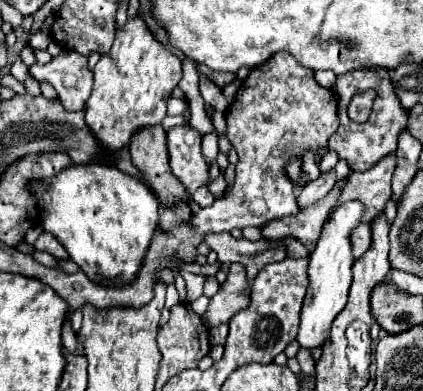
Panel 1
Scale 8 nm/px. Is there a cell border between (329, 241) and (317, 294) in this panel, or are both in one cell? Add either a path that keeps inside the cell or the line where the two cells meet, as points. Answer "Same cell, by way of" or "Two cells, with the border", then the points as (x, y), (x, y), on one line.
Same cell, by way of (331, 257), (319, 294)

